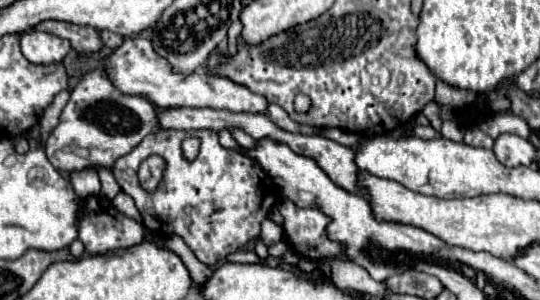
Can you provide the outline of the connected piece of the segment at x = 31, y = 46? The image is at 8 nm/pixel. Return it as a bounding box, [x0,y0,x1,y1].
[20,30,70,64]

